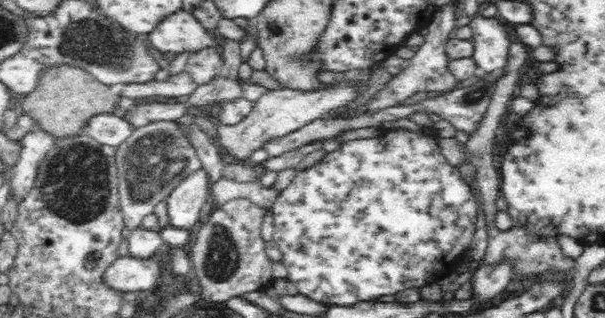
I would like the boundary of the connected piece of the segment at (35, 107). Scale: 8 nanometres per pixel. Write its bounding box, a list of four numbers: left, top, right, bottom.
[18,66,119,139]

